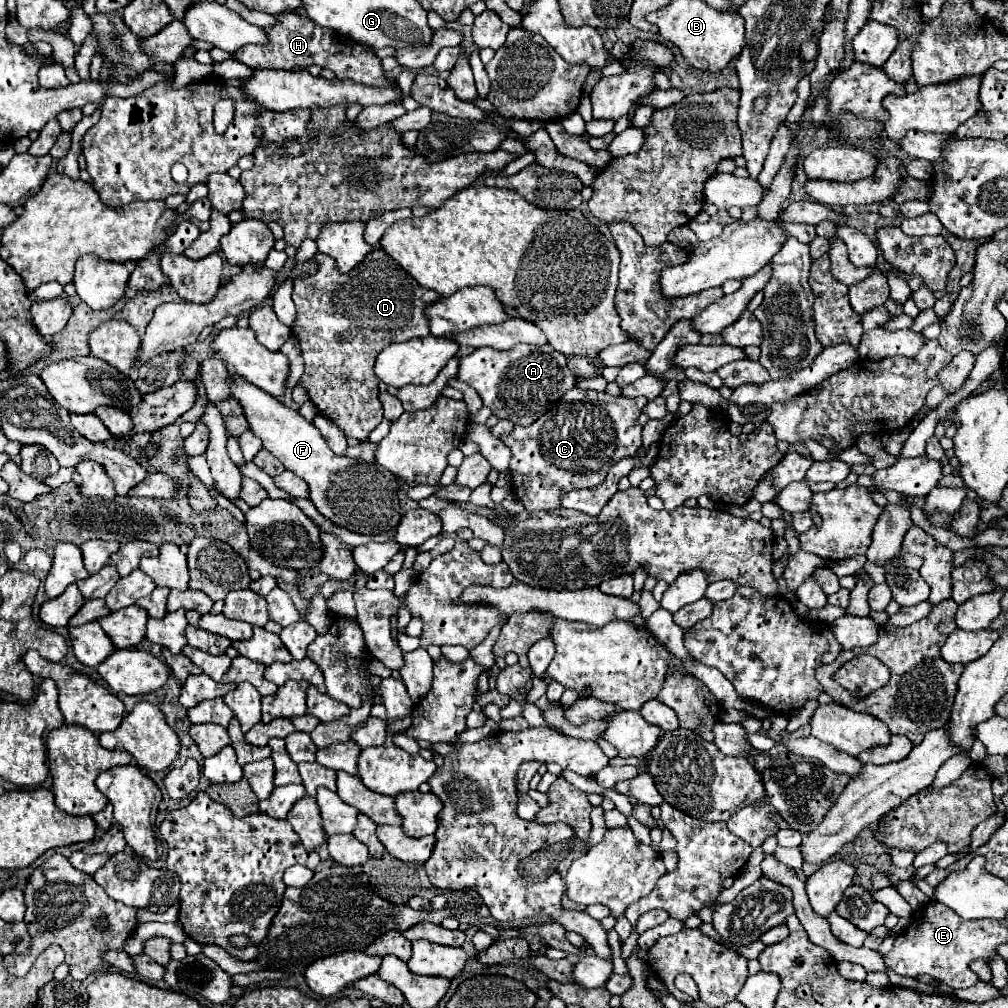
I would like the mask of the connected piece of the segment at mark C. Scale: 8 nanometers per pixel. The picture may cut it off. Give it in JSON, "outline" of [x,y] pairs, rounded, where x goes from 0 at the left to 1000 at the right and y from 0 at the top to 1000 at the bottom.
{"outline":[[[566,385],[547,407],[547,415],[537,413],[527,423],[511,423],[507,431],[497,433],[499,440],[509,448],[505,460],[509,488],[521,506],[551,506],[557,502],[557,490],[594,482],[608,460],[628,452],[638,442],[632,415],[640,401],[640,394],[604,393],[600,389]]]}

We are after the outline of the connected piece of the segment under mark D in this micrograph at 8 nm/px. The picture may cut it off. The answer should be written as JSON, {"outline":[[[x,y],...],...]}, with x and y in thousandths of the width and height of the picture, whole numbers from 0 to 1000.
{"outline":[[[378,246],[368,248],[360,260],[342,272],[336,270],[328,254],[314,250],[313,256],[316,270],[305,278],[293,278],[291,286],[295,315],[289,321],[289,329],[297,337],[303,357],[299,383],[305,385],[307,397],[322,415],[330,417],[342,433],[360,438],[380,417],[374,385],[376,375],[370,369],[374,351],[390,339],[422,335],[426,331],[422,304],[438,294],[416,284],[414,278]]]}

